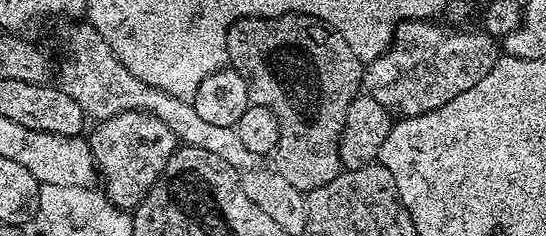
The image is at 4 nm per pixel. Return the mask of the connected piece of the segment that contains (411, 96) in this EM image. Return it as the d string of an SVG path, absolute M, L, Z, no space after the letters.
M404 20L397 24L391 47L365 67L363 91L372 96L374 102L382 102L382 106L397 117L421 116L438 106L444 106L450 102L450 98L458 98L458 94L470 90L470 86L478 86L478 82L492 72L502 55L497 37L489 36L483 30L467 32L464 28L447 28L444 24L436 23L440 22Z

